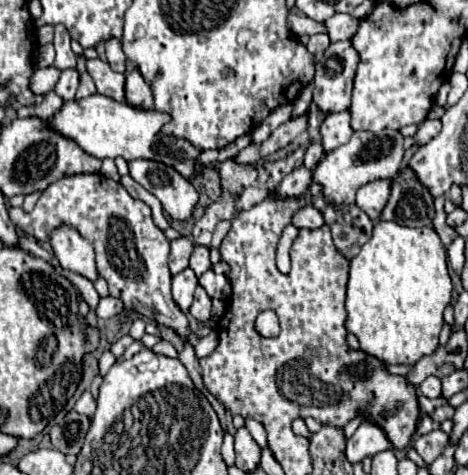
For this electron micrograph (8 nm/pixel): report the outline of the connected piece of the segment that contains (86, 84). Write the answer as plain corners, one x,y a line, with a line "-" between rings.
77,58
77,70
79,70
79,76
81,76
81,82
79,82
79,90
77,90
77,98
87,98
91,94
95,94
95,84
91,80
91,76
87,74
87,68
85,68
85,60
83,58

